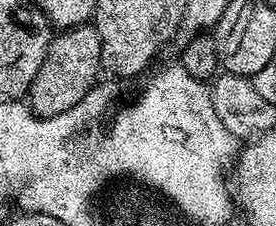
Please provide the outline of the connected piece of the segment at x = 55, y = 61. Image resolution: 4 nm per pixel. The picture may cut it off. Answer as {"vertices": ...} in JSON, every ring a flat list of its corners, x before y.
{"vertices":[[92,24,75,26,61,31,51,39,40,72,26,95,30,109,38,118,51,118,66,112,93,89,98,70,102,68,102,41]]}

